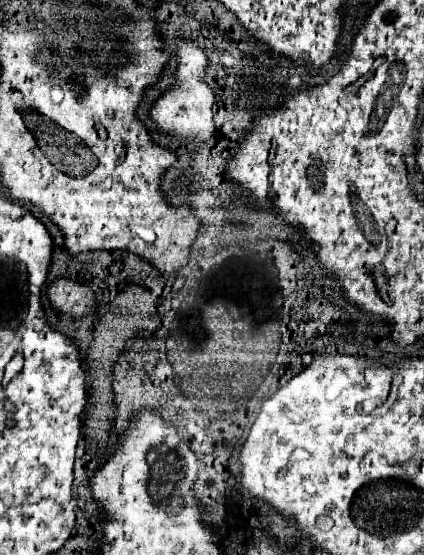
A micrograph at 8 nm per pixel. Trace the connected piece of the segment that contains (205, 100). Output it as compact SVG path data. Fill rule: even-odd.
M185 40L177 44L177 60L179 60L179 70L177 70L179 84L175 84L163 98L155 102L151 118L159 124L163 132L171 132L171 136L195 136L199 140L207 140L215 132L213 110L211 110L215 96L213 90L203 82L207 56L201 48L197 48L197 44Z

